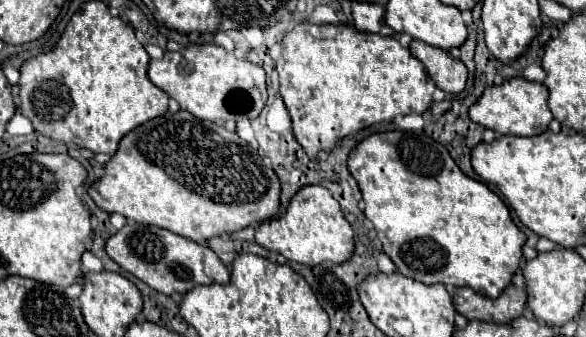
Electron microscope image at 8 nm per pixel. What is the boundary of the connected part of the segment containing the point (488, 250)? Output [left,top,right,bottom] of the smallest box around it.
[348,131,526,297]

